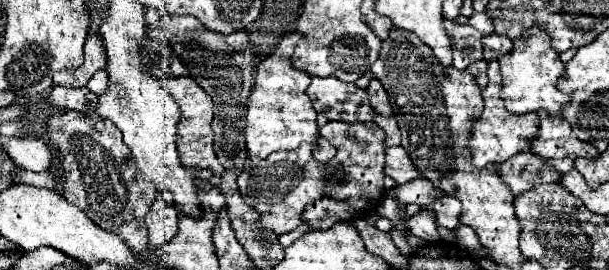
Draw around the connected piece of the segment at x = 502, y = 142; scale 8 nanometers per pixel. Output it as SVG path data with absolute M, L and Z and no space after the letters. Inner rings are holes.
M492 59L487 62L487 75L489 83L483 89L483 101L485 101L485 109L483 113L473 121L473 129L471 129L471 137L469 137L469 145L473 151L473 163L475 167L483 169L487 163L503 163L509 157L513 157L519 151L529 149L529 139L537 135L537 127L539 127L539 117L537 113L525 113L525 115L513 115L505 109L503 99L501 99L502 77L500 66L497 60Z

